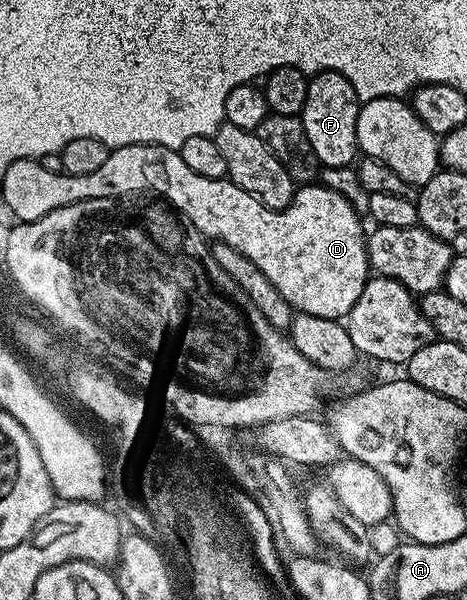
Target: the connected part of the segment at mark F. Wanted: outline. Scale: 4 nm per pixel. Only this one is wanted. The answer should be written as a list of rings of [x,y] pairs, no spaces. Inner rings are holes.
[[[321,70],[308,81],[308,96],[304,100],[304,108],[300,115],[304,124],[304,132],[308,132],[308,144],[312,144],[312,152],[316,152],[319,163],[326,166],[346,166],[359,157],[358,137],[356,136],[356,120],[360,100],[344,80],[331,70]]]

